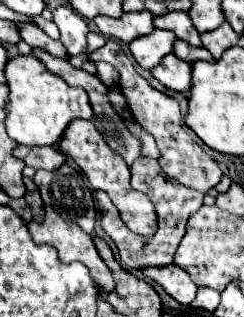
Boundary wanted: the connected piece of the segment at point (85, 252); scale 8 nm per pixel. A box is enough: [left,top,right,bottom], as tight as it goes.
[27,205,113,289]

